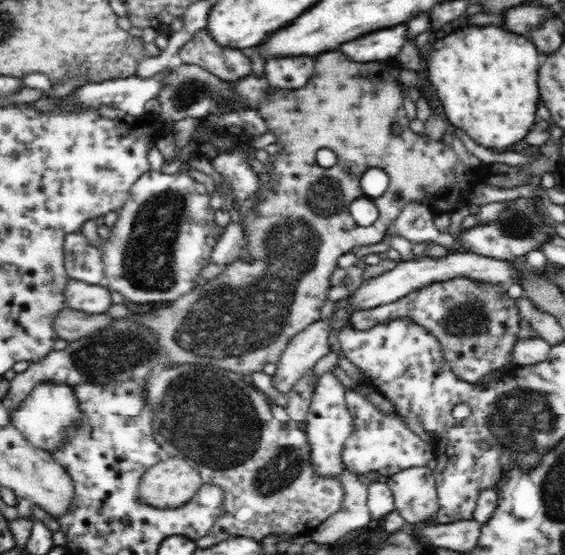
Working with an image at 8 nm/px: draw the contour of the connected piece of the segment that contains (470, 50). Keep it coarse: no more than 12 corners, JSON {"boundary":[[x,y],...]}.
{"boundary":[[460,27],[424,68],[437,106],[489,151],[533,130],[547,56]]}

